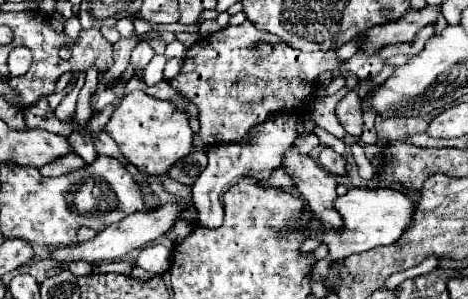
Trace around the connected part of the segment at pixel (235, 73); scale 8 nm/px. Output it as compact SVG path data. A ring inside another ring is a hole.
M245 20L239 26L227 26L215 34L195 42L187 50L179 76L169 80L169 84L177 92L185 94L187 98L191 98L197 104L201 128L199 128L199 134L195 134L195 148L205 148L205 146L213 146L213 144L221 144L221 142L231 144L231 142L243 140L253 126L259 126L269 116L277 116L281 112L293 112L299 116L309 114L309 106L317 98L315 82L317 82L319 74L327 72L327 70L335 70L337 66L339 66L339 60L335 56L331 56L329 52L311 52L309 54L309 52L297 50L297 48L285 44L279 36L259 30L253 22ZM253 42L269 42L273 46L273 54L263 62L255 62L255 58L247 52L247 48Z

